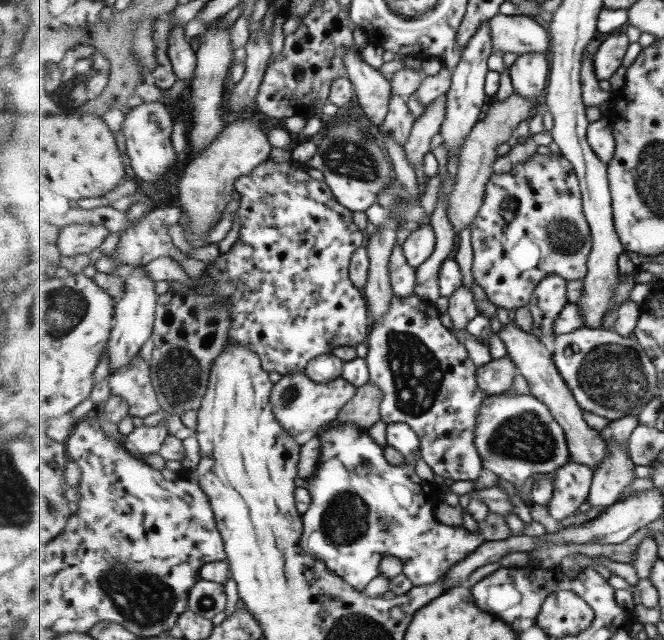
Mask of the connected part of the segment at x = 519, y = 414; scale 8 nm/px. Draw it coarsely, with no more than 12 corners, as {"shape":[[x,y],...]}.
{"shape":[[531,394],[489,395],[484,468],[516,492],[571,462],[568,436]]}

